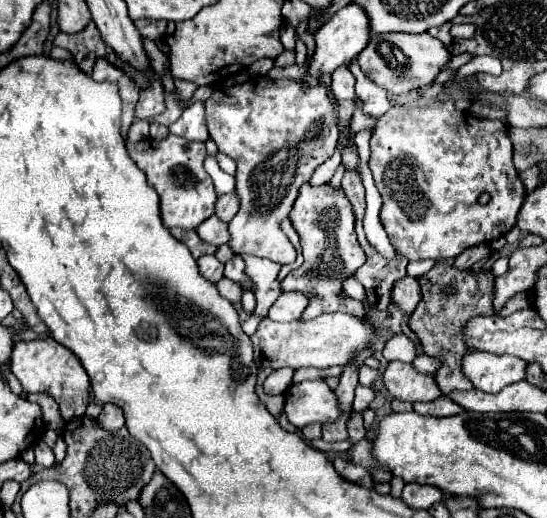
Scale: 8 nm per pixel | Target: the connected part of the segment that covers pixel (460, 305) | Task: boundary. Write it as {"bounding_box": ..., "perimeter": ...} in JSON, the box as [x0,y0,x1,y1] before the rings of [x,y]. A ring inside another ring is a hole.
{"bounding_box":[409,261,495,393],"perimeter":[[[439,261],[427,275],[419,277],[419,283],[421,283],[421,291],[423,291],[423,299],[419,303],[419,307],[413,311],[413,315],[409,317],[409,327],[411,331],[419,337],[421,345],[423,345],[423,353],[429,355],[429,357],[435,357],[441,361],[441,367],[433,373],[433,379],[437,383],[437,387],[443,391],[443,393],[451,393],[455,389],[471,389],[471,381],[461,373],[461,359],[465,355],[465,351],[471,351],[471,349],[465,349],[465,343],[463,343],[463,335],[461,335],[461,329],[463,325],[467,323],[467,319],[471,317],[477,317],[477,315],[493,315],[495,309],[493,309],[493,287],[495,287],[495,277],[489,275],[487,271],[461,271],[453,265],[447,265],[445,261]],[[445,285],[451,285],[455,287],[455,295],[451,297],[439,297],[439,291],[445,287]]]}

